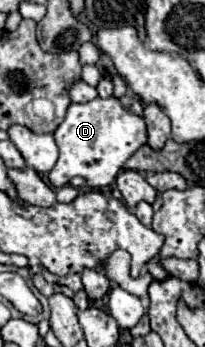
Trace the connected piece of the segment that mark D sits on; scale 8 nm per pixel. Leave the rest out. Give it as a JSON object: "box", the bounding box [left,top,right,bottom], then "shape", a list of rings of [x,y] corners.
{"box":[48,98,146,188],"shape":[[[94,98],[68,106],[64,122],[54,132],[54,140],[60,148],[58,162],[48,172],[48,180],[54,188],[66,186],[74,176],[86,178],[90,188],[104,188],[116,180],[124,162],[146,144],[146,124],[140,116],[130,114],[120,98]]]}

